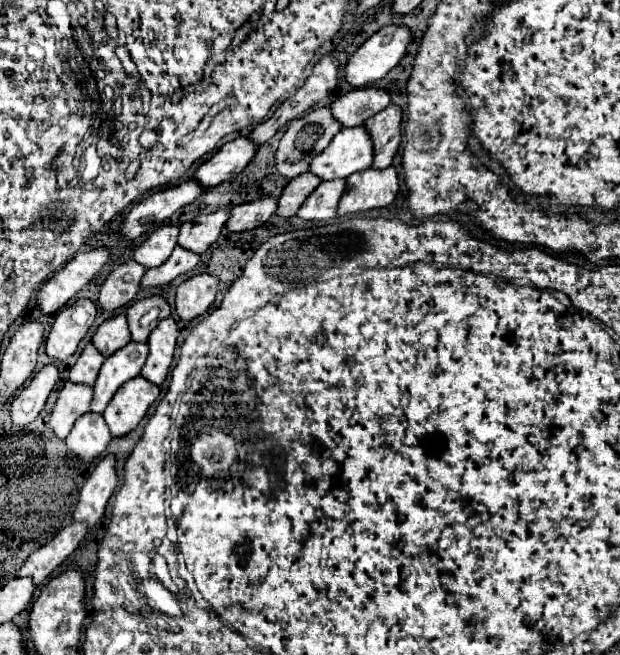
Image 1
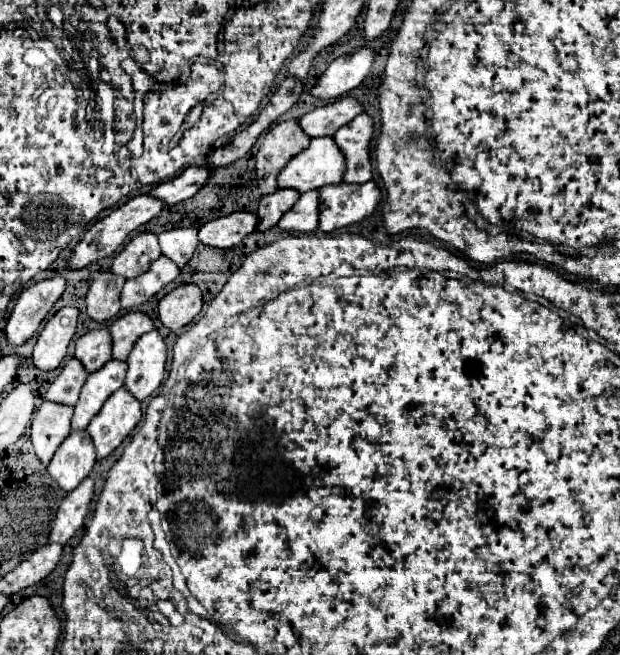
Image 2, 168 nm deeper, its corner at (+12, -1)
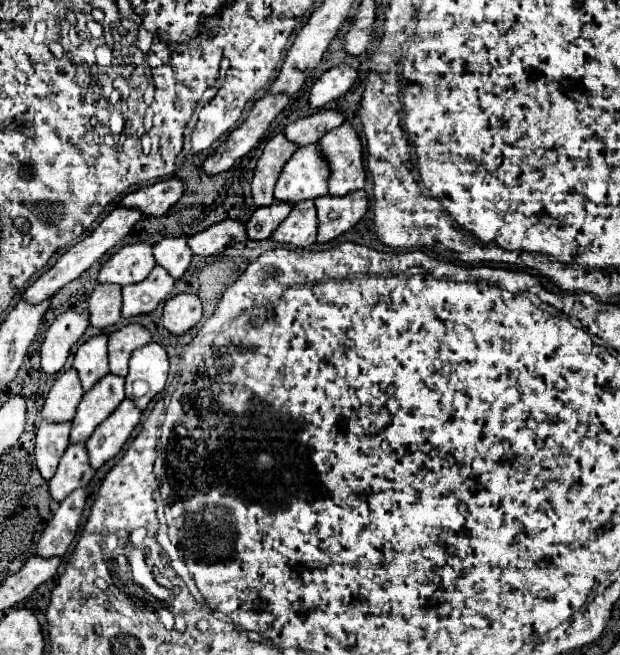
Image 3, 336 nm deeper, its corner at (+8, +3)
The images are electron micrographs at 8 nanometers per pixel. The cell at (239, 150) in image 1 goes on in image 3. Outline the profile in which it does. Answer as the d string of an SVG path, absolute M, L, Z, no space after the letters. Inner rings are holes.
M178 178L156 182L150 186L142 186L136 192L130 192L120 206L126 208L138 208L146 216L160 216L170 206L174 206L184 194L184 184Z

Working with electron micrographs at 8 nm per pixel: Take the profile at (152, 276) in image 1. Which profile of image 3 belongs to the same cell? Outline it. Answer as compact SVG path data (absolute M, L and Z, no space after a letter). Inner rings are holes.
M156 266L146 280L122 288L122 296L124 296L122 316L130 318L136 314L152 312L160 300L168 298L172 288L174 288L174 278L164 268Z

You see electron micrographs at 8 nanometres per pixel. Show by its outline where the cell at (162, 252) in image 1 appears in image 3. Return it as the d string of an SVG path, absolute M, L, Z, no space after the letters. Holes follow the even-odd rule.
M136 242L120 248L116 254L110 256L110 260L100 270L98 282L120 284L120 286L136 284L144 280L154 266L156 258L152 254L152 244Z

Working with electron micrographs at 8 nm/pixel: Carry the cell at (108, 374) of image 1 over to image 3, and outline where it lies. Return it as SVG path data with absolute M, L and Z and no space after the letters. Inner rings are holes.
M106 374L82 396L76 416L72 420L70 442L86 442L94 428L104 422L110 412L124 400L124 378Z

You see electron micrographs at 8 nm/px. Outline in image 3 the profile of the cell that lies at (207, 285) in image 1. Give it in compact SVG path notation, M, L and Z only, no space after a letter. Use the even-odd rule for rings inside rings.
M178 294L166 300L162 324L172 334L184 334L202 318L202 302L196 294Z

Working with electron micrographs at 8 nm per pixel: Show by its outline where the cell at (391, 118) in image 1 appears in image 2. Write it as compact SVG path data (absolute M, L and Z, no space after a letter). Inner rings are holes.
M368 114L356 116L352 122L344 124L334 134L336 146L346 160L346 172L342 182L346 184L364 184L372 180L370 166L370 144L372 144L372 120Z

